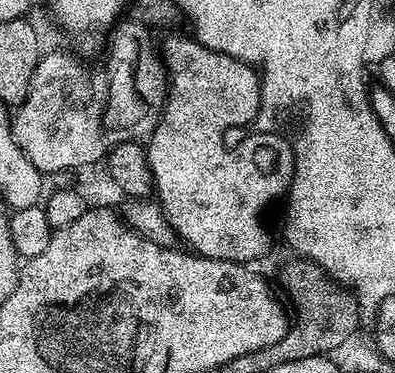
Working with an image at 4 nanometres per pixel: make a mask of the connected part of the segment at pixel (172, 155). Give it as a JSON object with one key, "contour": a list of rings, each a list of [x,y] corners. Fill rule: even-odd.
{"contour":[[[178,31],[171,32],[162,41],[160,47],[160,57],[165,64],[167,74],[172,75],[172,84],[168,89],[168,96],[165,98],[162,118],[159,119],[155,131],[148,138],[146,145],[146,158],[150,164],[150,170],[154,176],[154,193],[159,205],[162,206],[162,212],[170,221],[170,226],[178,232],[179,238],[183,242],[187,241],[189,248],[200,257],[215,257],[221,261],[241,261],[243,263],[254,263],[257,257],[262,257],[270,249],[270,233],[266,230],[266,208],[273,201],[281,202],[287,196],[290,188],[290,182],[294,180],[294,146],[289,140],[286,141],[278,133],[250,133],[243,139],[242,145],[235,149],[229,149],[226,146],[226,132],[233,127],[237,121],[242,121],[246,117],[246,101],[255,100],[255,90],[259,88],[260,81],[256,76],[256,69],[253,65],[246,65],[240,59],[232,55],[224,55],[220,51],[205,49],[199,41],[194,40],[193,36],[186,35],[181,37]]]}

